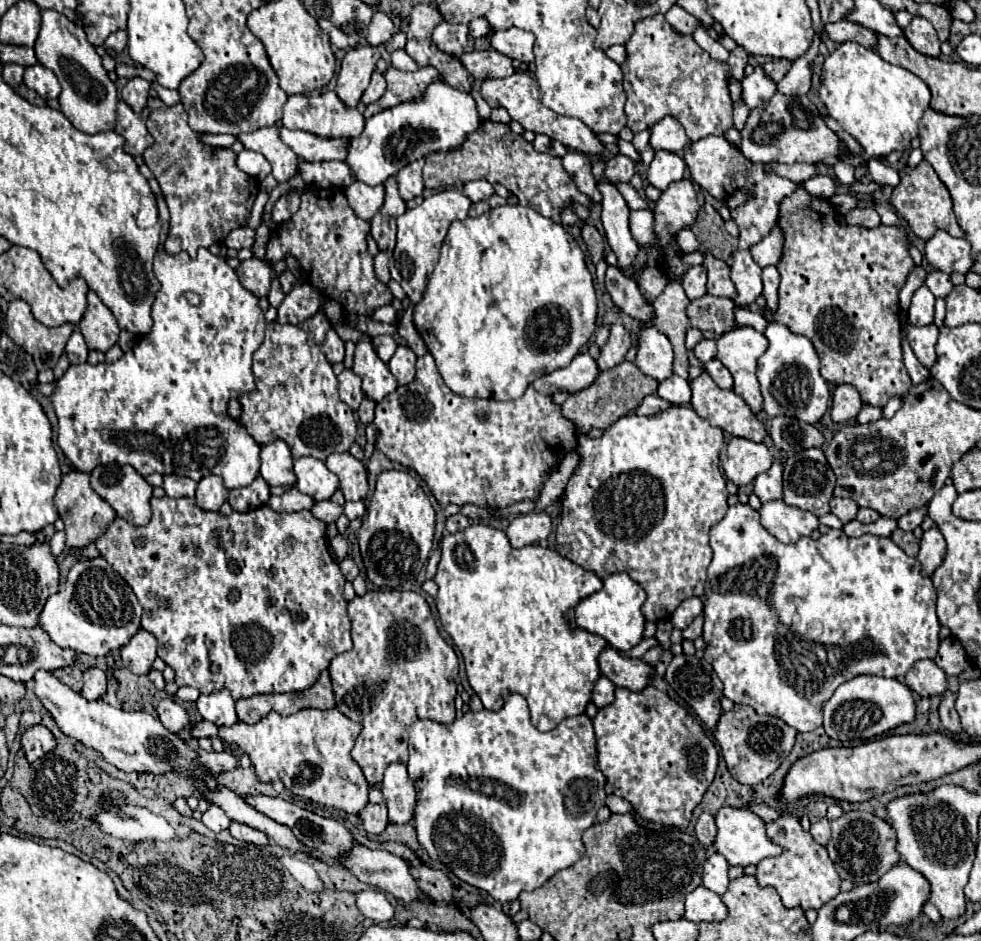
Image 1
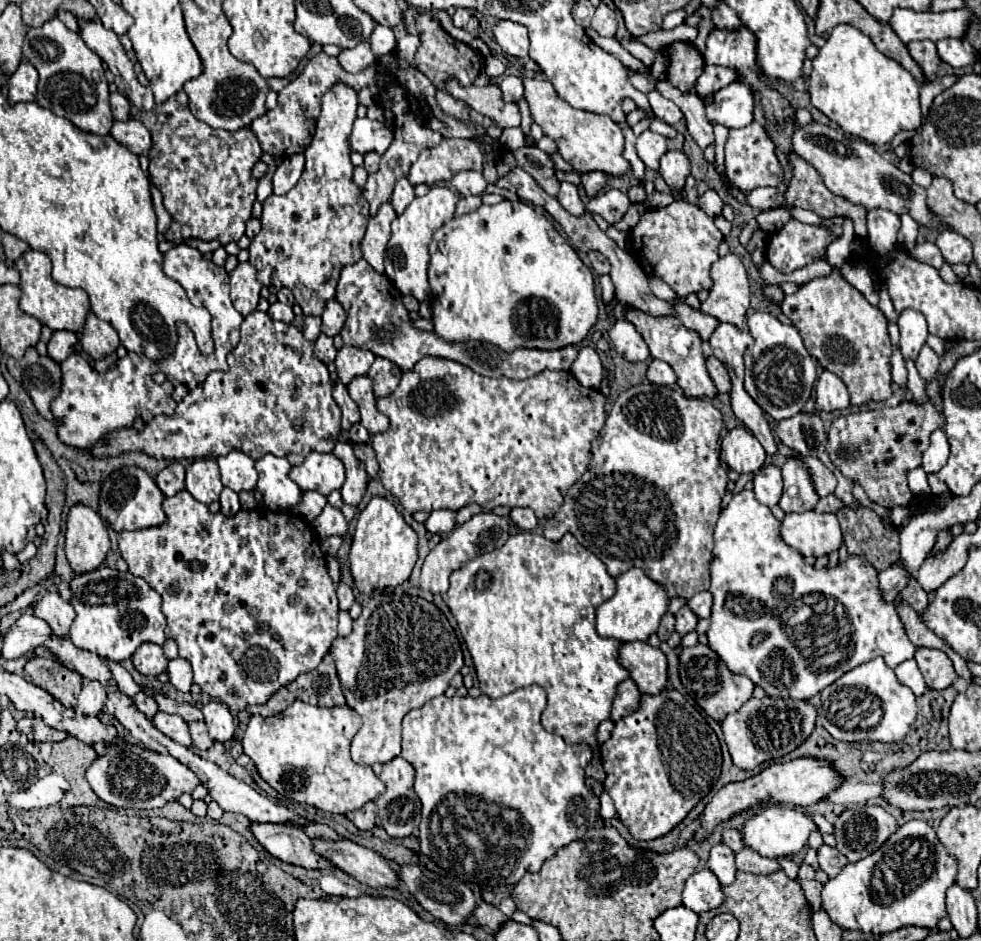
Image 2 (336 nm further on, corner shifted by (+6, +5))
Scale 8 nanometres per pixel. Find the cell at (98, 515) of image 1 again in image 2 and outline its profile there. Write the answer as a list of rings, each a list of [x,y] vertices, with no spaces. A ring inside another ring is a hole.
[[[78,503],[66,521],[66,557],[74,573],[100,569],[110,551],[110,537],[104,519],[90,507]]]

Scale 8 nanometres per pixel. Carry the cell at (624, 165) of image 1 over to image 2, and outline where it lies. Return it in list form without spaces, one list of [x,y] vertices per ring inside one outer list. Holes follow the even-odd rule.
[[[592,171],[592,173],[584,173],[580,175],[582,179],[582,185],[584,185],[584,191],[588,197],[594,197],[606,183],[606,175],[600,173],[600,171]]]

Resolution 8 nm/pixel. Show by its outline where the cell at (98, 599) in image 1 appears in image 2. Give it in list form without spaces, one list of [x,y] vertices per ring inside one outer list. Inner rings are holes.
[[[102,567],[92,573],[76,575],[72,581],[72,607],[76,619],[70,627],[70,641],[112,661],[130,659],[142,643],[162,645],[166,641],[166,617],[160,609],[162,597],[140,577]]]

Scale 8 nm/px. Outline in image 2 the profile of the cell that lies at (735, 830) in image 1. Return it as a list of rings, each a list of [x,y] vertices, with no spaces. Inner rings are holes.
[[[772,805],[772,807],[766,807],[764,811],[760,811],[758,815],[754,815],[744,825],[742,833],[744,833],[746,845],[752,847],[754,851],[758,851],[762,857],[788,857],[788,855],[800,853],[806,847],[808,837],[814,829],[816,829],[816,823],[812,821],[810,815],[806,815],[798,809]]]

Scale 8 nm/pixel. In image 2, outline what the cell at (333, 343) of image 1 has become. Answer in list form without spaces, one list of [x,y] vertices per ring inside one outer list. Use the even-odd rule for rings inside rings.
[[[322,333],[322,335],[316,339],[316,343],[314,343],[314,355],[316,355],[324,365],[328,365],[328,363],[334,361],[334,357],[336,357],[336,349],[334,349],[332,339],[330,339],[328,335]]]

